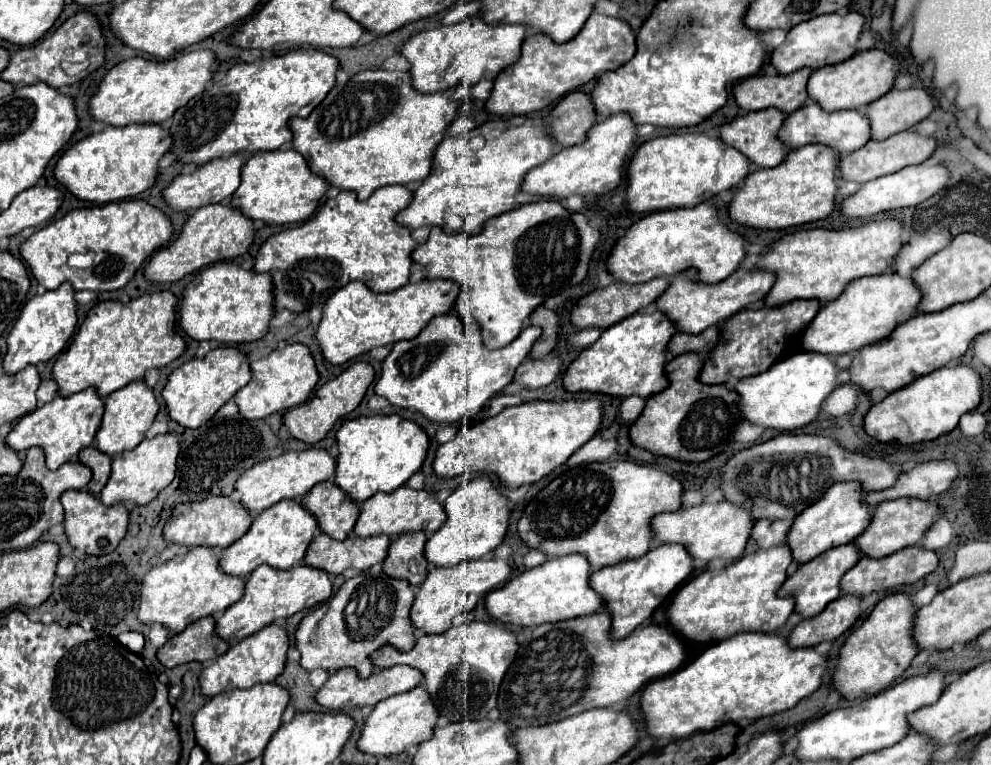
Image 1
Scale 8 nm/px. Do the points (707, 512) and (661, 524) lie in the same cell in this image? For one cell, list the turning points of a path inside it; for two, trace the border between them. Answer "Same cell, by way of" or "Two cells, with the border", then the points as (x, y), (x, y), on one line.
Same cell, by way of (684, 521)

